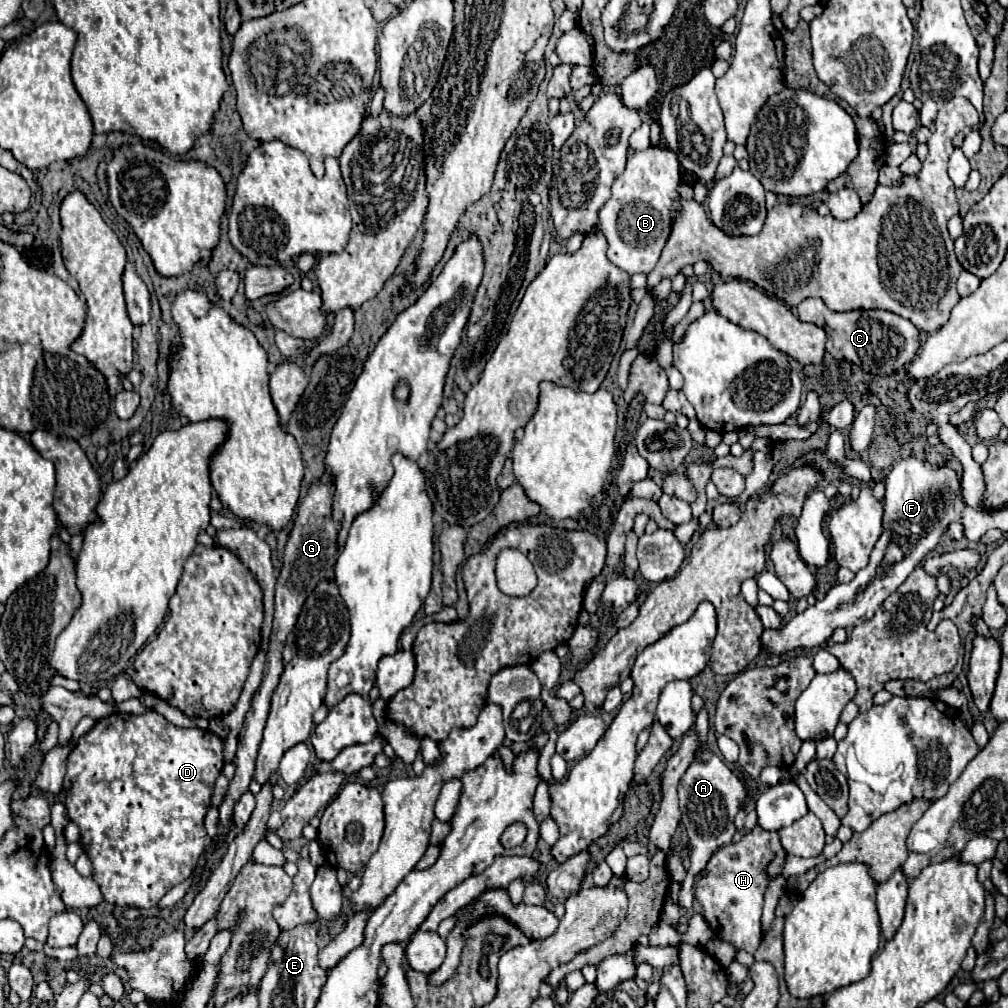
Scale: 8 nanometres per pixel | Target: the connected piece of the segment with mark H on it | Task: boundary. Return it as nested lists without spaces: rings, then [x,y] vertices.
[[[756,826],[750,834],[742,836],[738,842],[732,842],[724,848],[720,848],[710,862],[706,864],[706,878],[702,878],[696,884],[696,900],[700,902],[702,910],[704,910],[704,918],[708,920],[710,928],[724,940],[732,942],[736,948],[746,950],[750,954],[754,954],[762,942],[762,924],[760,924],[760,916],[762,916],[762,902],[764,902],[764,892],[768,888],[768,882],[772,878],[776,878],[782,870],[786,852],[780,844],[780,838],[776,832],[766,832],[760,826]]]

